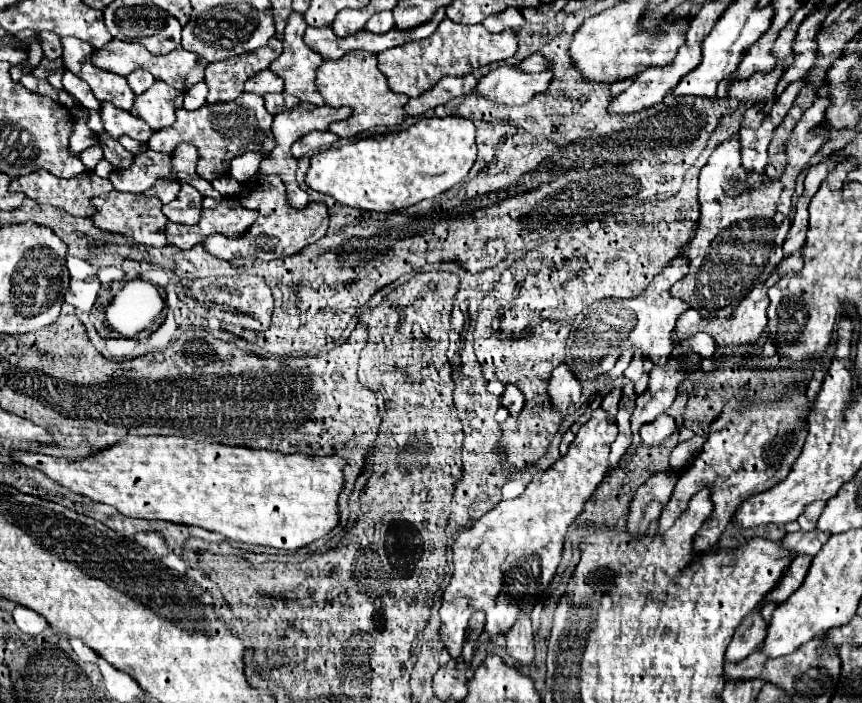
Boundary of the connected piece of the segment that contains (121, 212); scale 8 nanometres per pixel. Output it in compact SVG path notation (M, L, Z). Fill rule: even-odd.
M113 190L105 196L93 198L93 206L97 208L97 212L91 216L91 220L95 222L97 228L107 230L107 232L117 232L123 236L131 236L135 238L135 242L155 246L155 248L161 248L167 244L165 240L167 218L161 212L161 202L157 198L149 198L145 194L123 194L123 192L119 194L117 190Z

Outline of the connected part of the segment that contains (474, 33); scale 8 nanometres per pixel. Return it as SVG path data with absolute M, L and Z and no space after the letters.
M445 18L439 22L437 30L429 38L419 40L419 42L409 42L397 48L389 48L377 54L377 58L379 58L379 70L387 76L389 88L409 98L417 98L429 88L433 88L445 76L471 74L473 70L481 66L507 60L515 52L517 52L517 36L513 30L491 34L481 24L463 26L463 24L457 24Z

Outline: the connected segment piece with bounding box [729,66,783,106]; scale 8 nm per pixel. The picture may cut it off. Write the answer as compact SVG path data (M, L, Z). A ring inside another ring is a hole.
M775 66L767 74L753 74L745 80L735 80L729 88L729 94L739 102L765 102L771 106L777 100L777 94L773 94L773 90L777 88L777 80L781 80L781 74L783 66Z

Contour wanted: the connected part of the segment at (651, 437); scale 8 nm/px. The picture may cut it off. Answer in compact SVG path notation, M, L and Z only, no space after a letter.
M667 414L657 416L653 422L641 426L641 430L639 430L641 440L645 444L649 444L649 446L655 446L655 444L663 442L673 432L677 432L677 426L675 426L675 420L671 416L667 416Z

